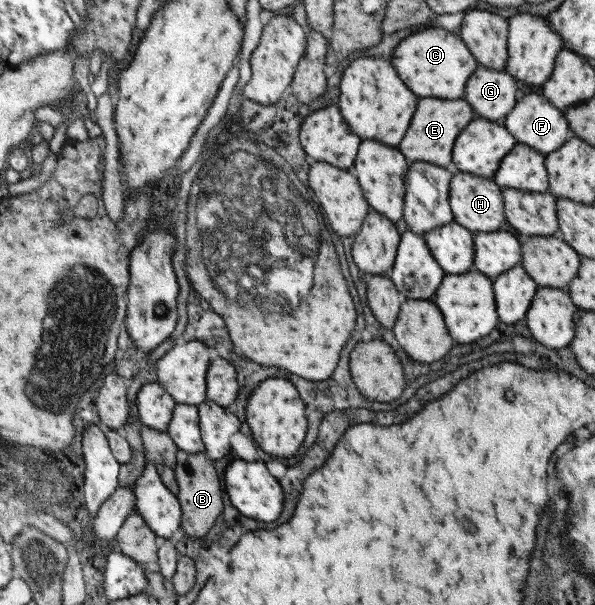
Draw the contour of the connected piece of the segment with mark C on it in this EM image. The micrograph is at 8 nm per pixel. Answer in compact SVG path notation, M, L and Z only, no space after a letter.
M426 26L402 39L393 51L393 67L399 79L417 97L437 97L437 99L459 99L465 94L465 84L478 68L478 62L468 51L463 40L441 27Z

